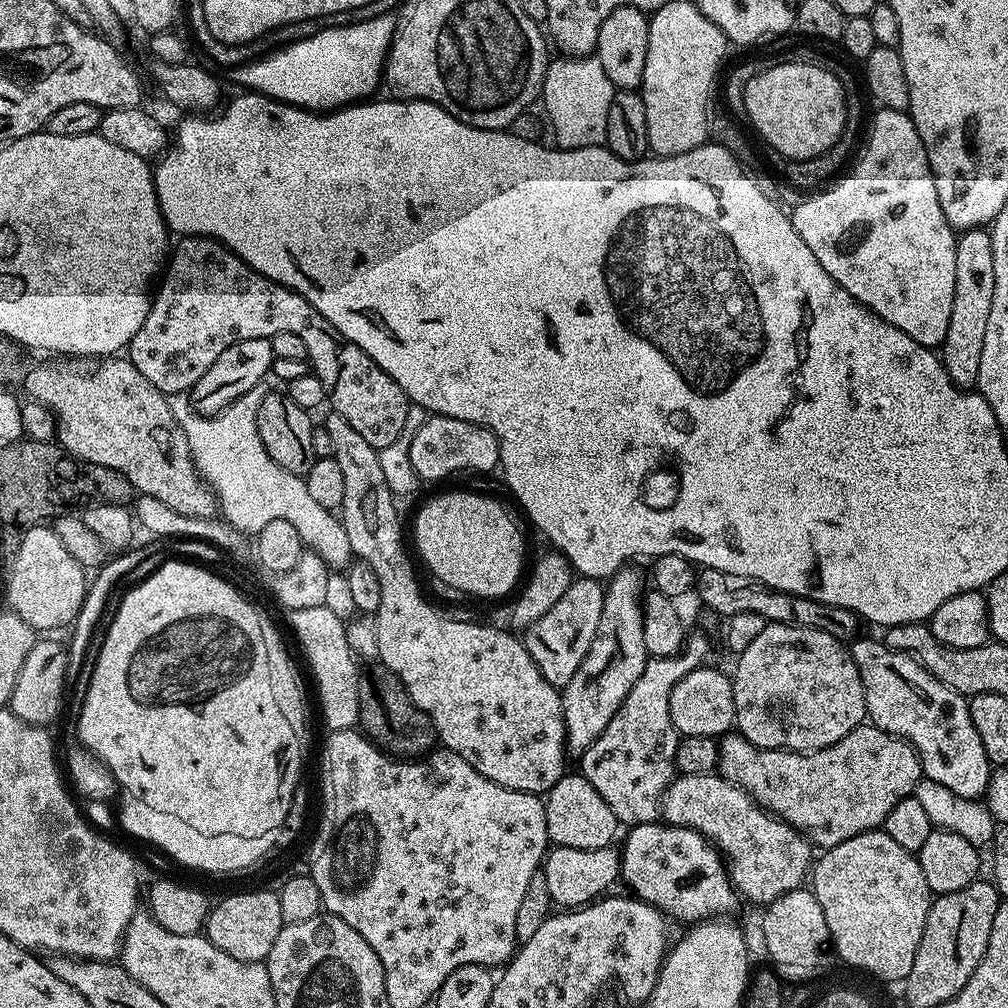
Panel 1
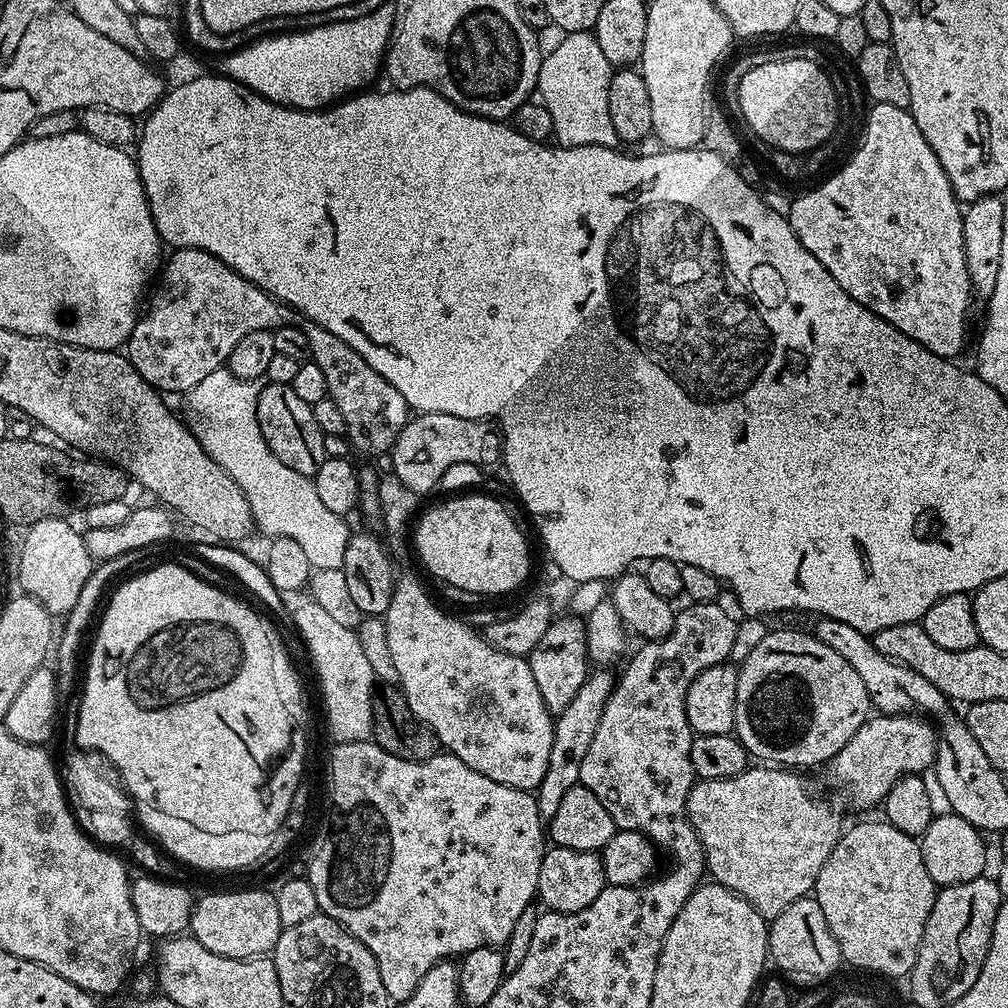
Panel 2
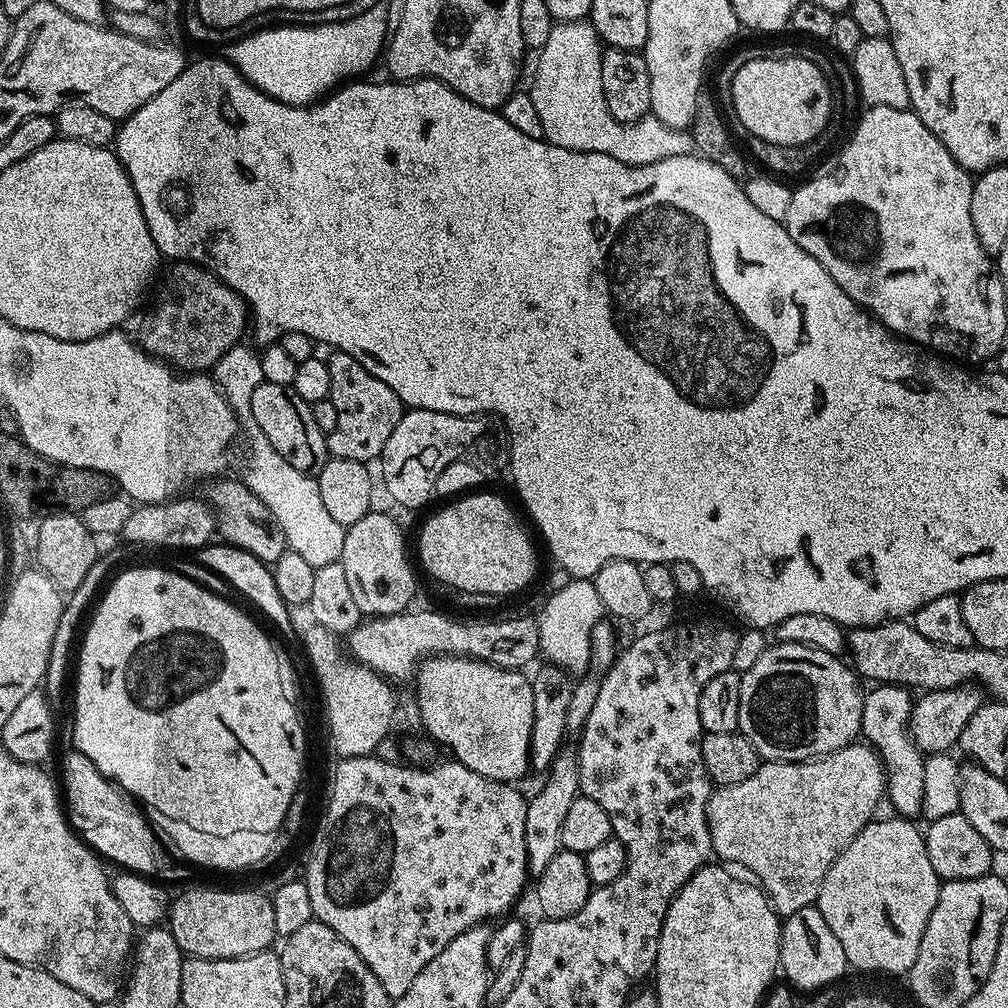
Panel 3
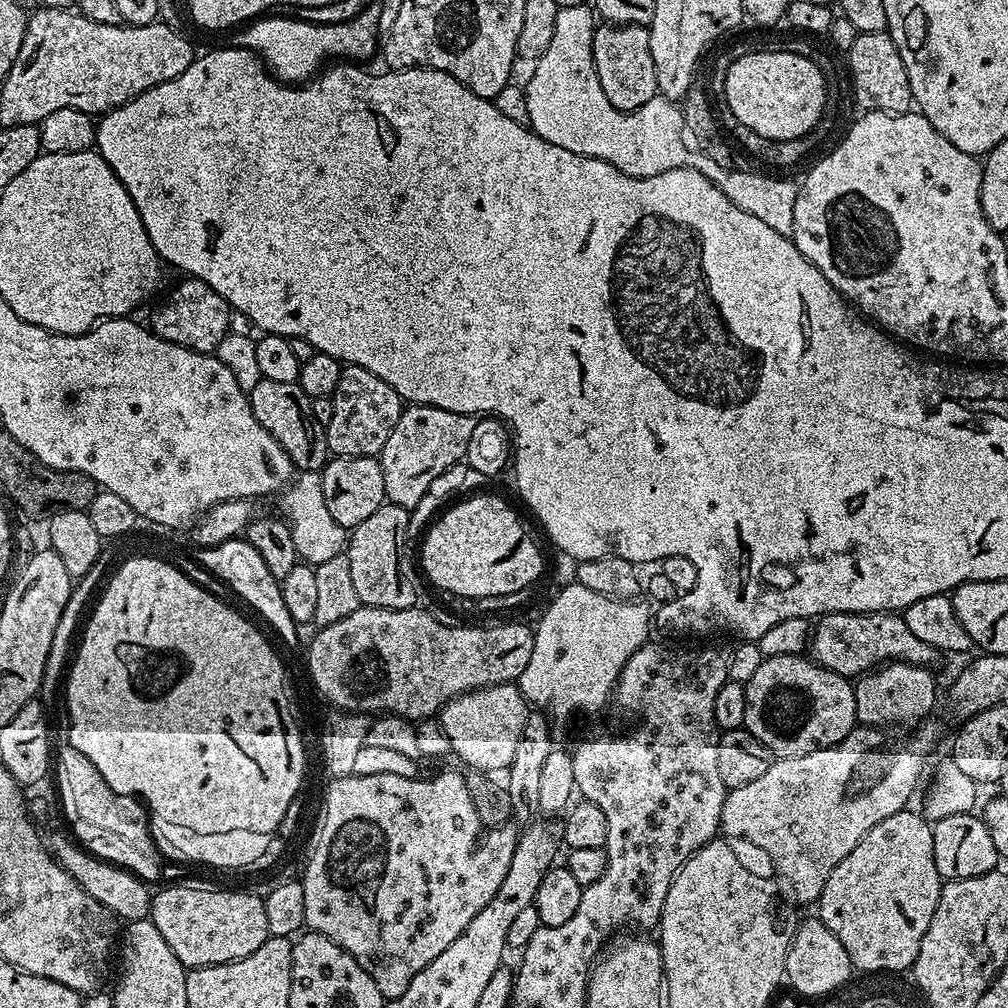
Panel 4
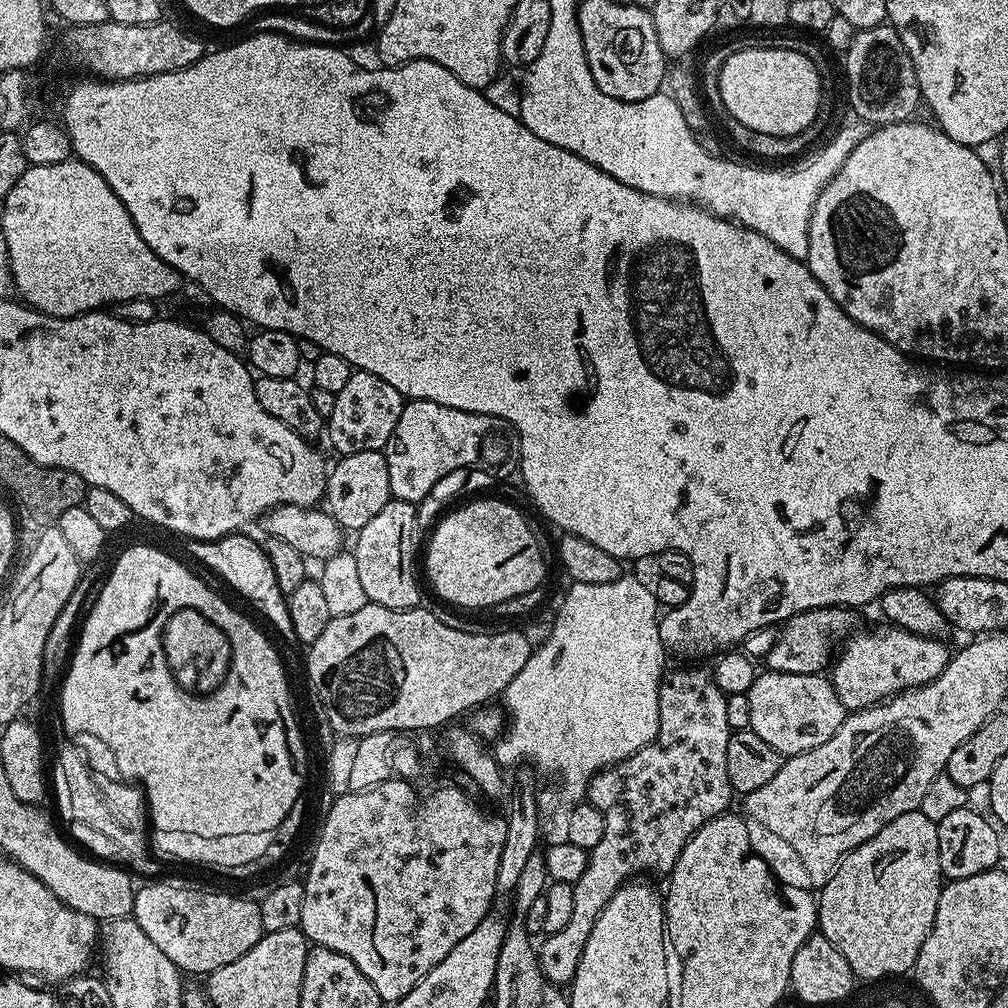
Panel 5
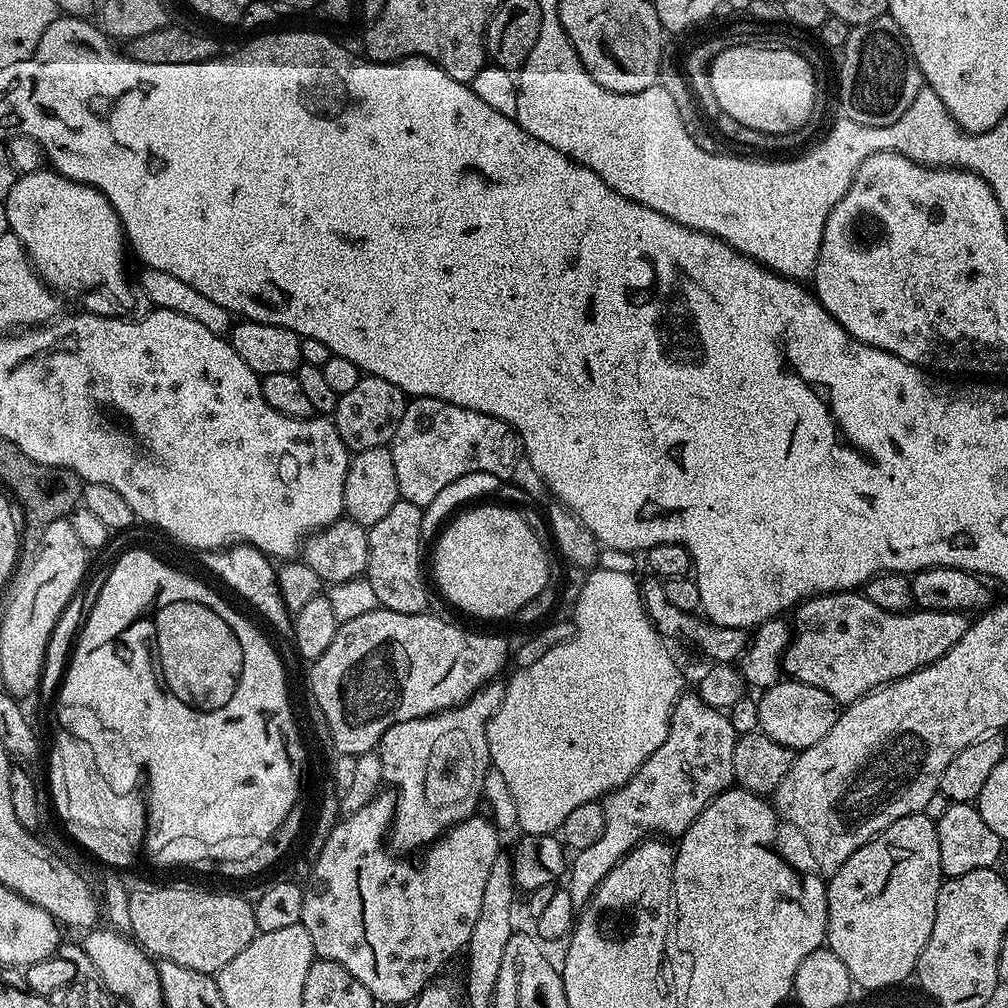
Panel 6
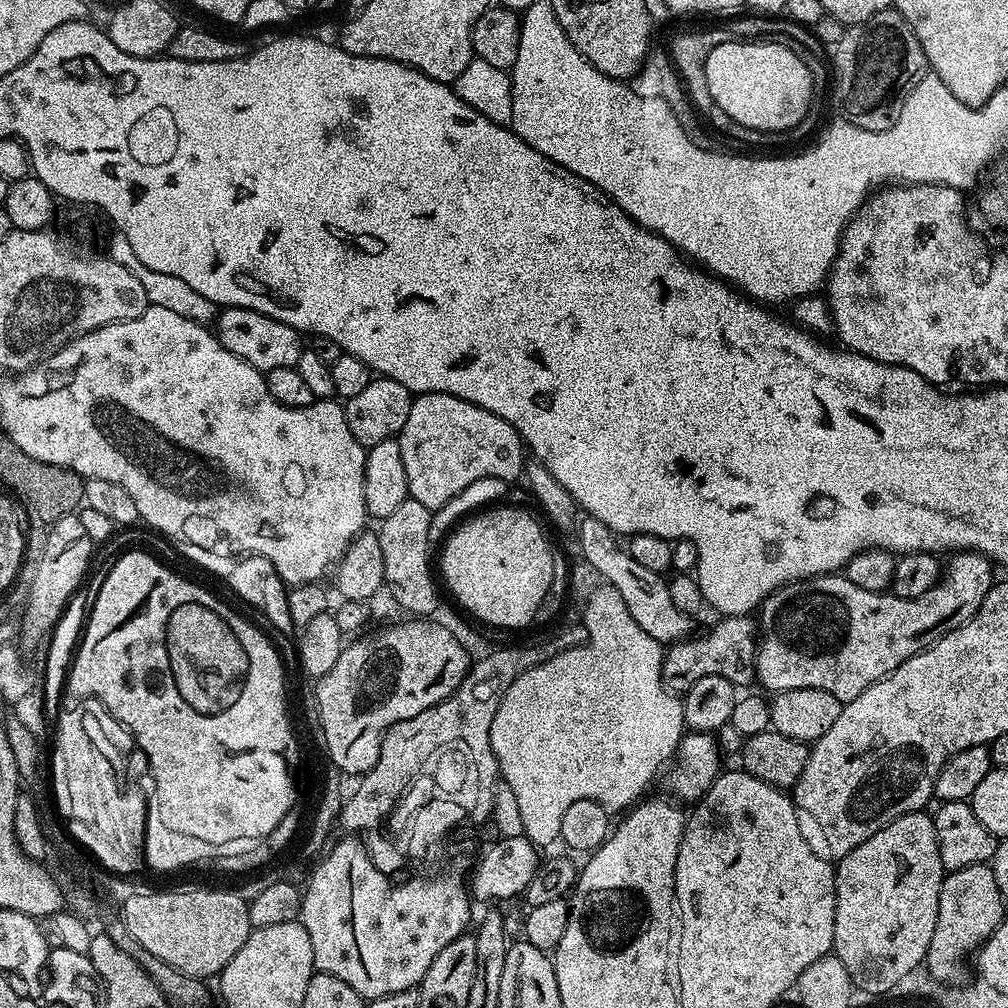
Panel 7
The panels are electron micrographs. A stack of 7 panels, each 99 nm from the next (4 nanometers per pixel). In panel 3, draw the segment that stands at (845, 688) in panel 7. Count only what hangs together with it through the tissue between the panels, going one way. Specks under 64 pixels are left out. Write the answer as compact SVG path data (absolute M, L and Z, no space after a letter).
M877 683L864 692L860 736L871 742L886 761L886 800L892 803L897 817L916 818L924 811L926 798L926 759L910 735L908 723L912 717L914 696L899 684Z

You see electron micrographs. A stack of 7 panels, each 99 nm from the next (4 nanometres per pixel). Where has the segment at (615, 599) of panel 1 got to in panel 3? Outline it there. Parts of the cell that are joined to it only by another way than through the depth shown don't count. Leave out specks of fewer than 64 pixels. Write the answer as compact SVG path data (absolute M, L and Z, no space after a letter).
M571 746L561 748L560 753L554 758L554 762L548 767L543 780L544 785L541 786L540 792L534 793L527 801L528 809L526 810L525 822L528 872L536 878L542 874L542 870L546 870L546 865L554 859L554 854L562 851L560 847L562 822L570 810L570 805L576 801L577 796L581 795L580 758L577 749L571 748Z

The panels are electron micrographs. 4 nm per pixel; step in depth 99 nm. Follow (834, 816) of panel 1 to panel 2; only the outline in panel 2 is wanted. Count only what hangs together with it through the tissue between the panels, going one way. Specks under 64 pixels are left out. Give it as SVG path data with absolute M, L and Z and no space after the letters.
M883 714L873 715L862 726L858 726L858 734L842 746L842 750L830 761L832 776L840 784L848 784L848 796L860 808L872 808L883 805L886 794L903 776L923 774L936 763L936 742L938 732L925 717L915 714L903 716L885 716Z

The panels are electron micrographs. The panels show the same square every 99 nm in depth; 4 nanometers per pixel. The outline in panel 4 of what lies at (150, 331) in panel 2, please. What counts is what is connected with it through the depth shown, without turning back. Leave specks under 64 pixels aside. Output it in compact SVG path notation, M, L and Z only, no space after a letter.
M184 278L184 281L168 296L168 301L152 316L150 327L164 340L174 342L178 346L186 346L195 352L215 353L222 338L230 331L233 309L206 282L195 278Z

